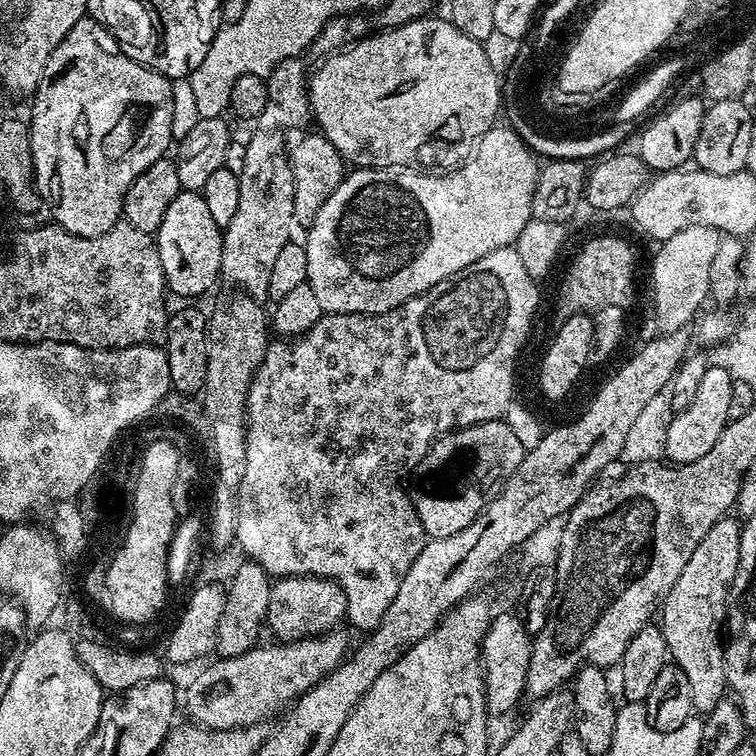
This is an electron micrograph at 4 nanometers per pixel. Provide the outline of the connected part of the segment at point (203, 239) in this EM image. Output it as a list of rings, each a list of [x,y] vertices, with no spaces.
[[[180,191],[174,202],[170,202],[154,239],[158,258],[162,258],[164,283],[171,295],[173,292],[176,296],[200,296],[211,290],[215,280],[221,279],[224,233],[218,222],[214,222],[200,192]]]

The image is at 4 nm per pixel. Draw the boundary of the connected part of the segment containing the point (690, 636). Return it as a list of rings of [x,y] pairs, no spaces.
[[[725,518],[714,522],[706,531],[693,543],[692,553],[682,566],[682,574],[678,574],[678,582],[668,591],[662,601],[662,611],[658,616],[658,623],[662,634],[666,638],[668,655],[686,674],[690,682],[690,698],[693,709],[697,713],[707,714],[718,706],[720,700],[725,699],[728,688],[728,668],[724,664],[724,650],[726,640],[722,633],[726,628],[726,613],[730,607],[728,602],[728,590],[732,586],[732,579],[738,570],[740,561],[740,529],[742,527],[739,519],[731,520]]]

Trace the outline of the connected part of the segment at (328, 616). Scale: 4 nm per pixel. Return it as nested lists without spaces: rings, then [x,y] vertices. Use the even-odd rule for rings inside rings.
[[[282,576],[272,584],[270,590],[270,602],[266,617],[267,627],[272,627],[272,632],[277,641],[291,642],[293,640],[306,640],[315,638],[323,633],[333,631],[339,620],[346,616],[346,594],[342,586],[338,586],[332,580],[323,580],[320,576]]]

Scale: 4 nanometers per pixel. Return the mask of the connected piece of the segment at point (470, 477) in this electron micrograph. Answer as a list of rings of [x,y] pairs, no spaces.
[[[503,419],[458,428],[438,437],[416,468],[416,489],[413,487],[410,492],[425,537],[450,538],[450,534],[466,530],[503,490],[504,483],[524,461],[524,453],[522,443]]]

